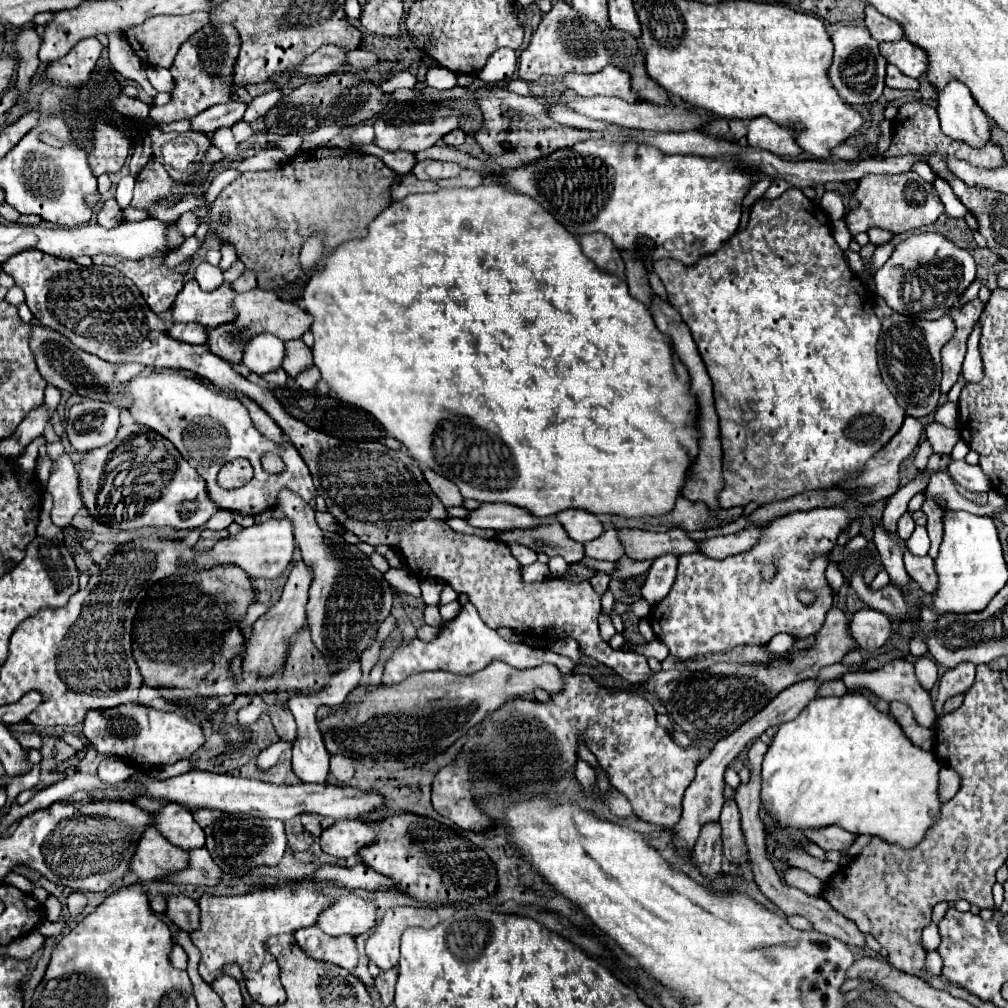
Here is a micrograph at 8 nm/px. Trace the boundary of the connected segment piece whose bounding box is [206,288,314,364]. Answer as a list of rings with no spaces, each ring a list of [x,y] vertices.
[[[254,288],[250,292],[238,294],[234,300],[234,308],[238,310],[238,320],[230,322],[230,324],[222,324],[218,328],[212,328],[208,332],[208,342],[206,346],[220,358],[228,360],[230,364],[238,364],[242,362],[242,352],[244,352],[244,344],[262,332],[274,334],[280,340],[294,340],[294,338],[302,338],[304,332],[310,330],[312,326],[312,316],[300,308],[296,302],[286,302],[282,300],[274,290],[260,290]]]

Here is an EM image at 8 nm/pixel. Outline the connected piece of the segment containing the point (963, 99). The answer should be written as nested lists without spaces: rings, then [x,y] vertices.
[[[954,80],[938,92],[938,116],[942,132],[950,138],[962,140],[972,148],[982,148],[990,142],[992,122],[962,82]]]

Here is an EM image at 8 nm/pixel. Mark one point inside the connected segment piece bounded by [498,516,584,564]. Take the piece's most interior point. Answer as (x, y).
(548, 536)

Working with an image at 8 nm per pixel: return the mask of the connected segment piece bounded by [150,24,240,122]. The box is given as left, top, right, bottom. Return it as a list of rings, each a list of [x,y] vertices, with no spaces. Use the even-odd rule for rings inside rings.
[[[206,24],[204,28],[200,28],[194,36],[190,36],[180,46],[176,60],[170,68],[170,72],[176,80],[172,100],[166,106],[152,106],[150,118],[154,122],[176,122],[182,118],[192,118],[214,104],[230,102],[232,66],[234,66],[234,60],[238,58],[238,50],[240,50],[240,36],[234,26]]]

